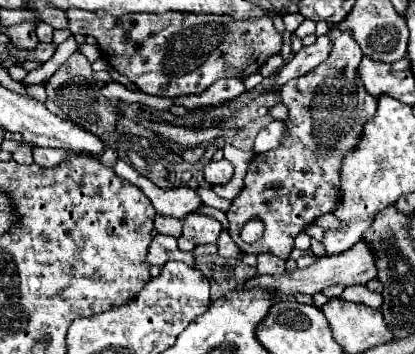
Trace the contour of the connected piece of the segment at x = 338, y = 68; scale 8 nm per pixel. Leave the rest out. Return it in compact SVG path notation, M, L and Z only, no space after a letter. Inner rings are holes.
M330 25L330 29L332 51L328 59L312 69L312 73L280 87L282 101L290 111L284 145L260 153L250 161L244 189L232 199L232 205L226 211L230 237L244 253L272 253L280 259L288 259L288 253L294 247L294 237L308 223L316 221L316 217L336 209L340 157L348 151L348 145L352 145L352 137L360 133L360 125L376 113L376 97L372 97L356 77L362 59L360 45L354 41L352 31L340 31L336 25ZM252 217L262 219L266 229L262 239L248 245L240 241L240 229Z

